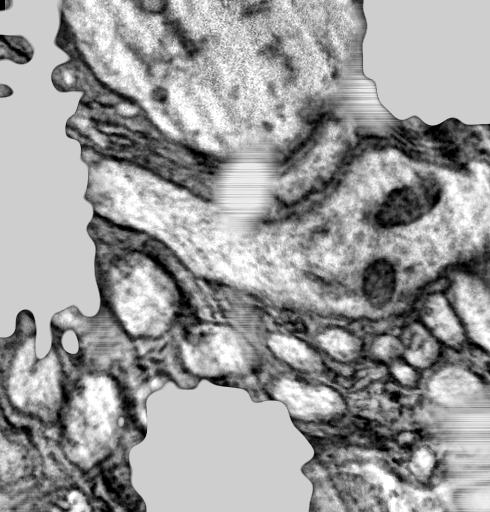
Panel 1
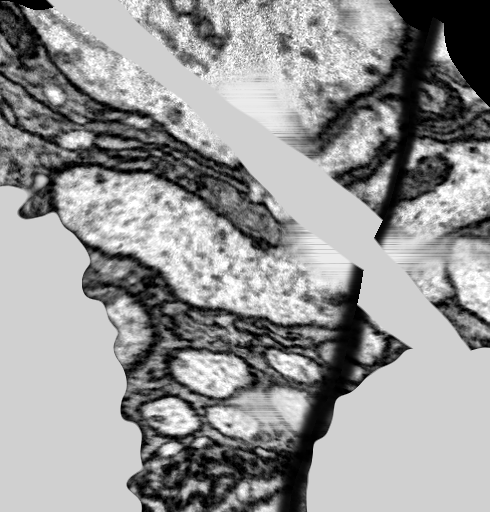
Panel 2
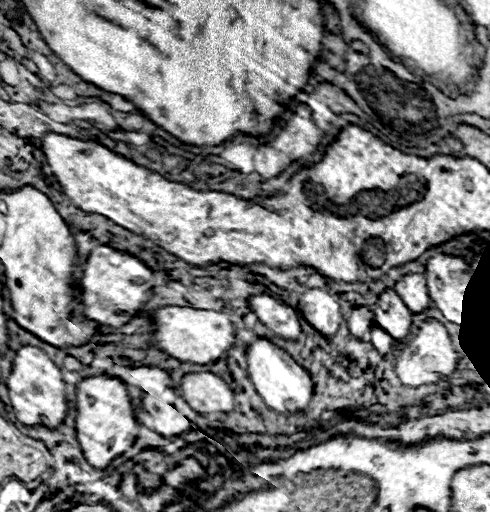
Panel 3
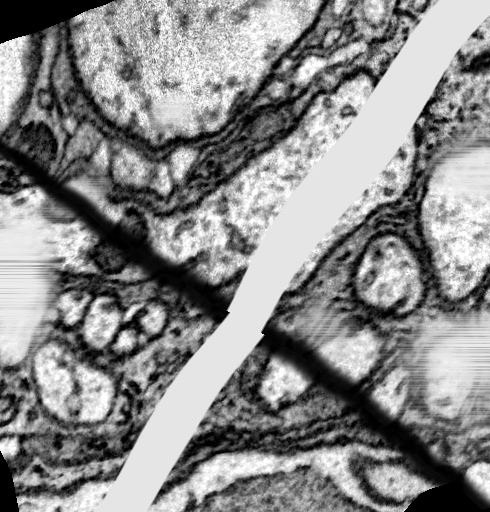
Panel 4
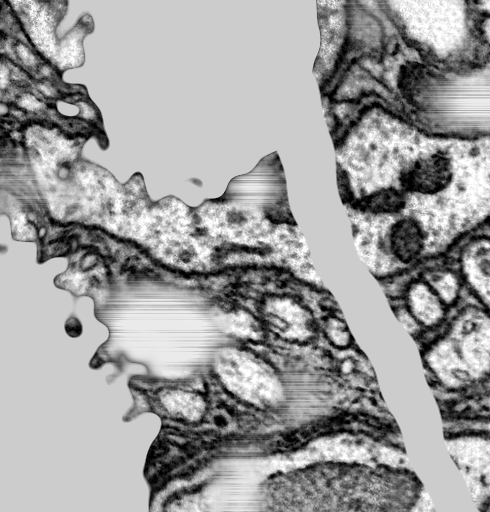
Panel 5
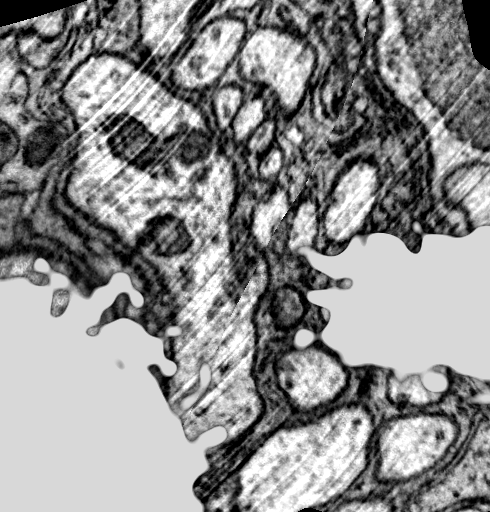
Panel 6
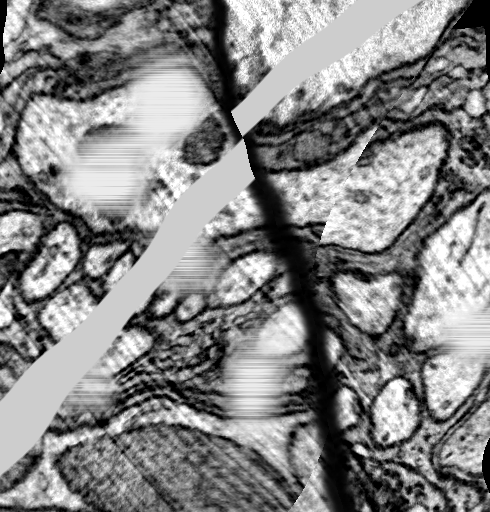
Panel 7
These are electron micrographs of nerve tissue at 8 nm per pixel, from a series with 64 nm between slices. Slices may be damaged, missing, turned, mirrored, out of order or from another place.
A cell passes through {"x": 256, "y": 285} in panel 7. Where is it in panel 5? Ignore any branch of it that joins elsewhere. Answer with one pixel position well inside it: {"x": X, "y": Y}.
{"x": 282, "y": 315}

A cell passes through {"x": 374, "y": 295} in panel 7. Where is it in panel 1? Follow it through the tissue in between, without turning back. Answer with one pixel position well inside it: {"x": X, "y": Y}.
{"x": 148, "y": 297}

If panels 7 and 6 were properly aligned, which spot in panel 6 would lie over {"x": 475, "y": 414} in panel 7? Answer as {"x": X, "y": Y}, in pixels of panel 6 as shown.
{"x": 457, "y": 465}

